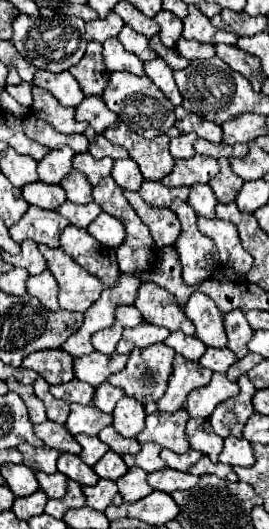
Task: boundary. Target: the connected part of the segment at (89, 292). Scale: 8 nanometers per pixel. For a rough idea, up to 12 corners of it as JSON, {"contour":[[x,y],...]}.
{"contour":[[40,245],[62,309],[84,313],[104,291],[60,247]]}

